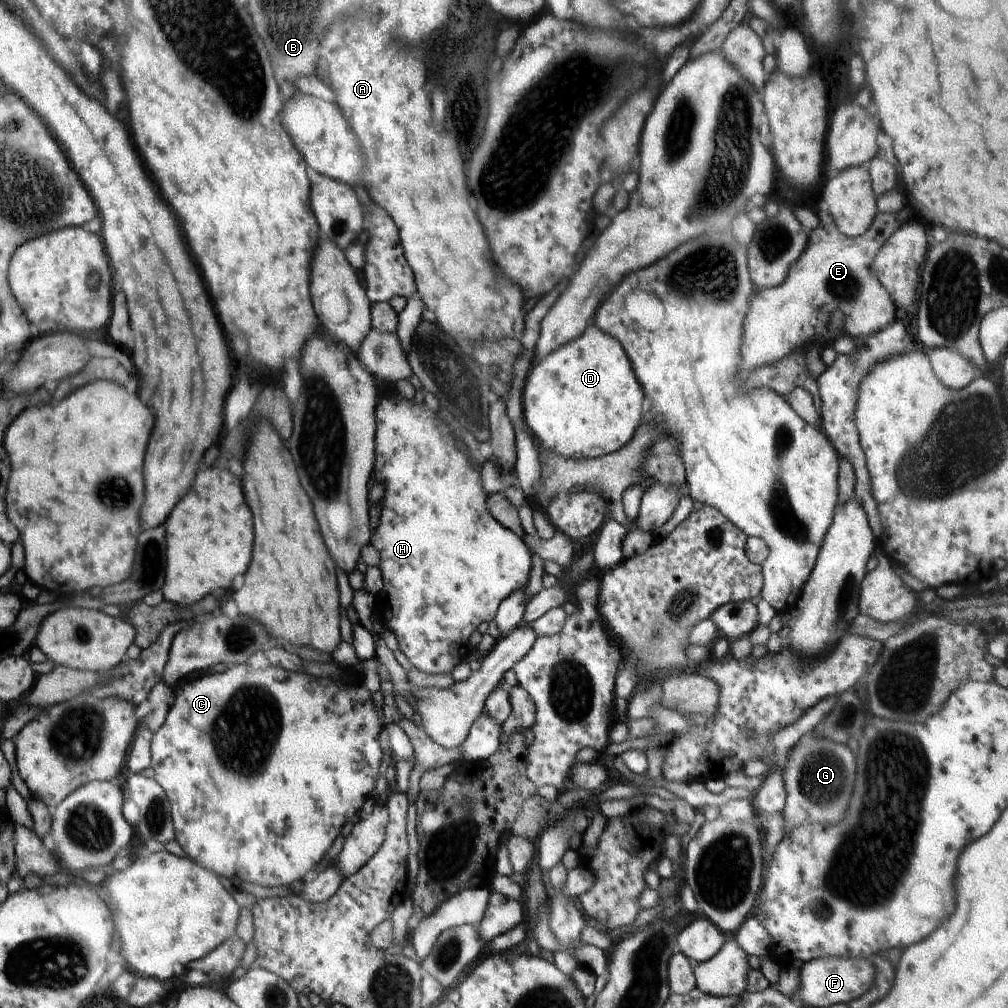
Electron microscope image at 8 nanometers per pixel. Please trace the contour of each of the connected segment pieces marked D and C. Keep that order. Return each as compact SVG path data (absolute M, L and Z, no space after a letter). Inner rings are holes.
M590 322L581 337L552 351L540 363L532 366L526 377L522 404L525 423L541 451L551 451L569 459L601 457L627 445L640 424L642 392L632 372L624 348L613 336L603 333Z
M244 662L242 665L229 666L222 673L208 674L208 676L188 682L182 692L175 696L173 704L174 706L169 707L164 724L153 734L151 742L153 778L156 778L156 782L170 796L172 818L174 818L173 829L176 832L174 840L178 840L186 857L216 873L219 878L222 879L224 876L224 882L228 878L236 878L238 882L246 880L246 882L270 888L270 886L290 886L296 880L303 880L306 872L314 870L316 864L330 850L336 837L341 834L344 824L356 813L360 813L362 804L370 797L370 792L374 790L376 780L380 775L378 770L380 770L379 766L384 754L378 741L378 734L385 725L381 719L381 712L377 712L372 702L372 693L367 689L362 678L359 678L359 683L351 685L346 684L340 674L322 678L272 665L265 669L256 669ZM210 770L212 770L214 786L220 786L220 788L210 788Z

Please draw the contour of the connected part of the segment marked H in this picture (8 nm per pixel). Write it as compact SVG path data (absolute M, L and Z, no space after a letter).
M386 396L380 400L376 408L376 462L374 462L374 476L384 484L384 496L382 496L382 510L378 519L378 526L372 532L369 544L380 553L380 561L377 567L382 575L384 598L388 598L387 609L381 612L381 621L384 628L394 633L402 654L408 658L410 664L422 672L428 674L450 674L453 668L463 662L473 652L468 645L470 634L478 628L482 621L494 619L500 603L512 592L524 588L528 584L531 571L532 556L530 548L524 541L511 530L504 528L487 509L487 492L483 490L481 479L481 464L470 454L460 434L452 426L436 418L428 408L418 406L414 402L408 402L400 396Z

